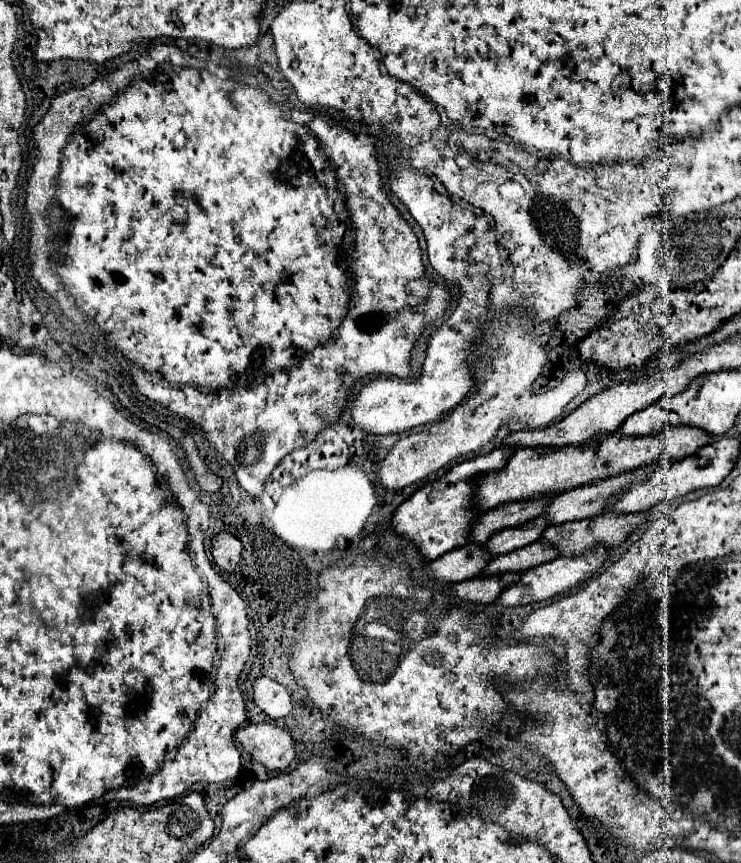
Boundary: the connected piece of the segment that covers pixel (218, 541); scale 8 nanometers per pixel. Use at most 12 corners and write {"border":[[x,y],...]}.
{"border":[[232,533],[212,537],[212,559],[222,571],[236,571],[242,543]]}

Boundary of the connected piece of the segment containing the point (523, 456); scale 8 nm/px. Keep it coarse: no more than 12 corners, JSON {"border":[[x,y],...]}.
{"border":[[698,427],[620,431],[586,447],[514,451],[478,507],[562,493],[712,439]]}

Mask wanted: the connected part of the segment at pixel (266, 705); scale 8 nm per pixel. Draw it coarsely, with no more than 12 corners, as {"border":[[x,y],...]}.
{"border":[[268,677],[254,681],[254,703],[270,717],[292,711],[290,693]]}

